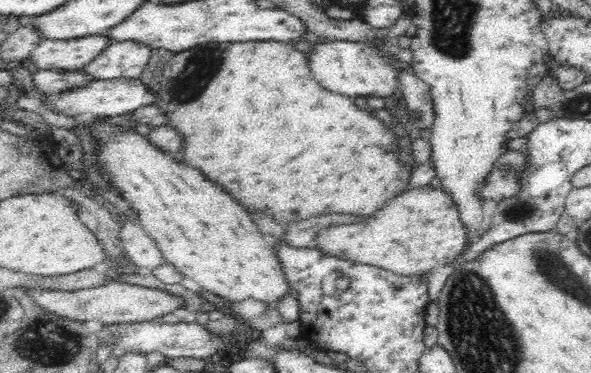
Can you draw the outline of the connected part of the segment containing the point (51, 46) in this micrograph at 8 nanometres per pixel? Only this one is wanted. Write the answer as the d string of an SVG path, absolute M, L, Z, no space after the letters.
M94 35L67 40L42 38L28 60L38 70L74 72L94 61L112 41L106 35Z

